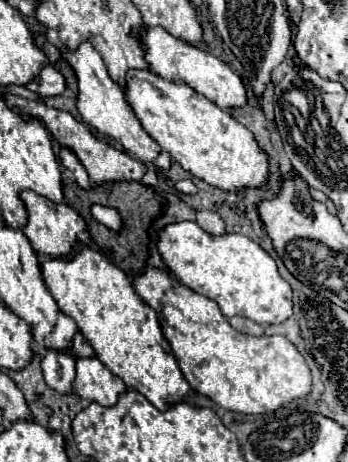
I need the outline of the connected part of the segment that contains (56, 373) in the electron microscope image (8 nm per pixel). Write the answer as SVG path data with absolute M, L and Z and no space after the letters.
M46 351L42 359L42 371L46 385L62 395L74 393L74 379L76 379L76 359L70 353L60 351Z

